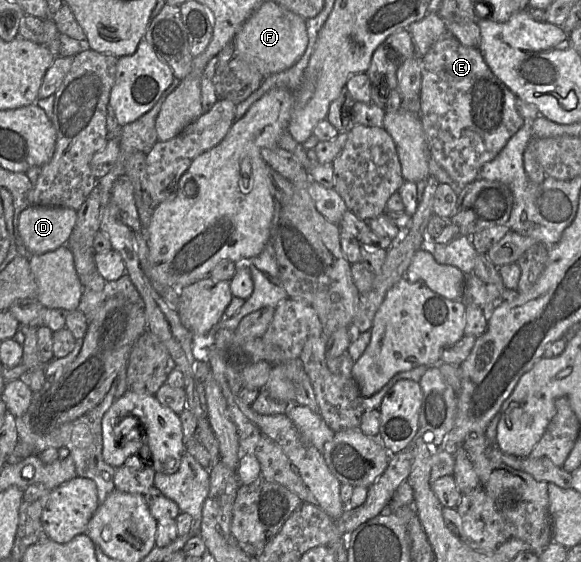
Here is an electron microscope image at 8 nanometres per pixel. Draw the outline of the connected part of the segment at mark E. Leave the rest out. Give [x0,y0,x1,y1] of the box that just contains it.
[420,34,524,189]

